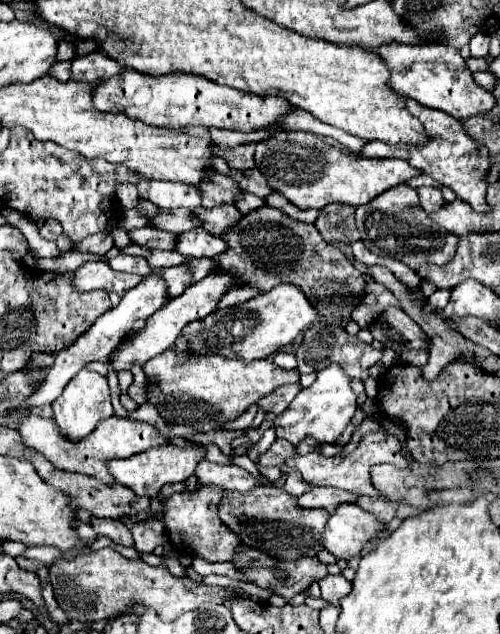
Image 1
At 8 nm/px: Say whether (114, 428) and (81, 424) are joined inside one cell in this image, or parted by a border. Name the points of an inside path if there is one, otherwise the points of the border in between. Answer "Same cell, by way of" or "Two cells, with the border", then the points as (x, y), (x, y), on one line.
Two cells, with the border (53, 418), (62, 437), (78, 442), (90, 436), (90, 433), (94, 431), (101, 420), (114, 416)

